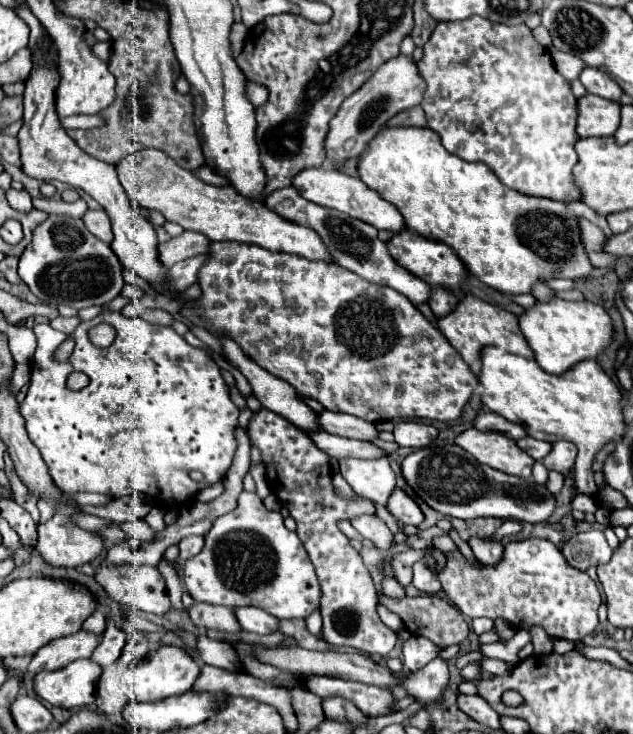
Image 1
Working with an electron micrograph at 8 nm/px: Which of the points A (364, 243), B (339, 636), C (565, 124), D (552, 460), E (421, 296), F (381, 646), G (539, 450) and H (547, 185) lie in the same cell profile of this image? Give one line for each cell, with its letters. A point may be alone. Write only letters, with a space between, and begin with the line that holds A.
A E
B F
C H
D
G

